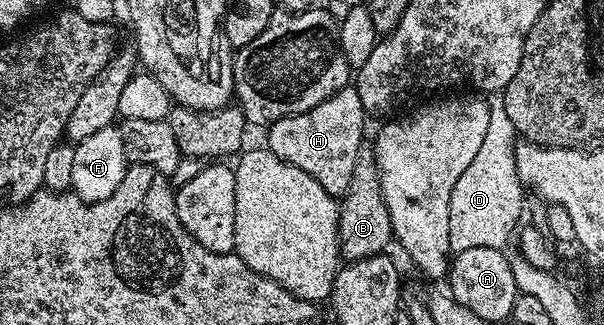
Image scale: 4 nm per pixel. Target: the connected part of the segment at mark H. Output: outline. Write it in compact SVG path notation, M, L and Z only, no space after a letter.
M347 85L332 97L320 101L312 109L304 113L296 113L292 117L280 117L280 121L271 123L265 132L268 149L276 153L284 161L296 165L296 169L304 169L329 195L341 197L345 195L352 181L352 169L356 169L356 157L363 150L362 130L366 127L368 116L360 105L360 93L357 86Z

